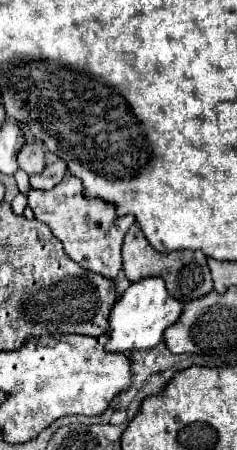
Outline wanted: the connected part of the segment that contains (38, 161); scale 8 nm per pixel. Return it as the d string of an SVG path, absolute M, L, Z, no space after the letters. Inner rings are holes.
M40 142L26 144L18 154L18 164L26 174L38 174L44 170L44 148Z

